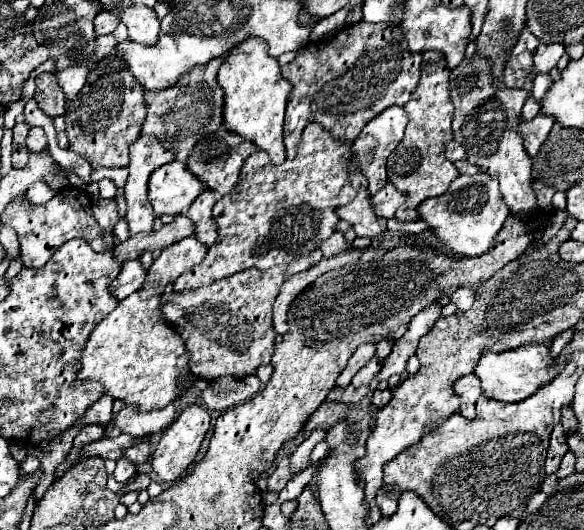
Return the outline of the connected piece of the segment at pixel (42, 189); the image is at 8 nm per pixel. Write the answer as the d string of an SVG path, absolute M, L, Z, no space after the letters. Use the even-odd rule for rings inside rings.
M37 181L37 183L33 183L27 189L27 201L33 201L33 205L47 203L53 195L55 195L55 191L47 183L43 183L43 181Z

